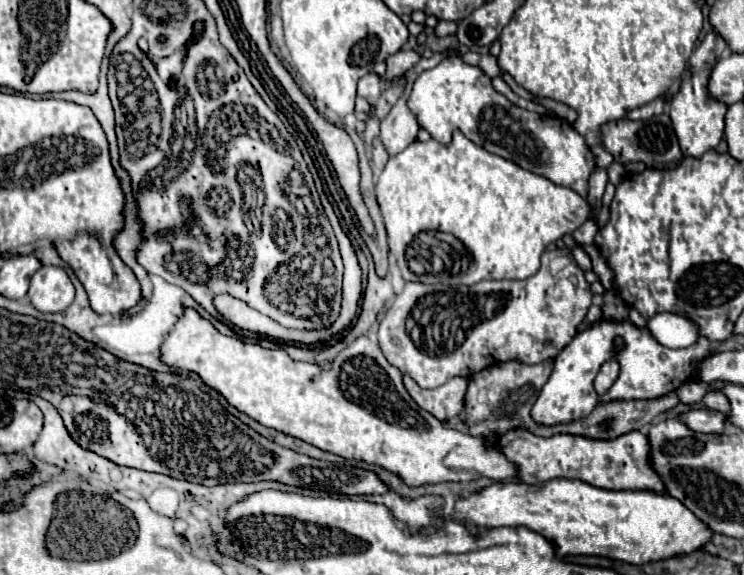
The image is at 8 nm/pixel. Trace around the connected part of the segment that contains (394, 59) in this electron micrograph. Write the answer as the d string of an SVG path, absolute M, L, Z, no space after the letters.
M396 52L396 54L392 54L388 60L386 60L386 72L382 74L382 80L386 80L386 82L390 82L390 80L394 80L396 76L402 76L404 72L408 72L414 64L418 64L418 60L420 60L420 56L416 54L416 52Z

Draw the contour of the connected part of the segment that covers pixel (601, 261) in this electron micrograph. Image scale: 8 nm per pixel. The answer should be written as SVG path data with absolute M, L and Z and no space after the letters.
M582 245L582 248L588 253L591 263L592 270L601 281L605 290L611 290L614 288L614 275L606 260L601 255L600 250L595 245Z

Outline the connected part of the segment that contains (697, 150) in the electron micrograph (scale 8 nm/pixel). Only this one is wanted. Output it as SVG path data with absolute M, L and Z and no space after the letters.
M710 30L706 34L706 38L702 40L702 44L694 50L694 54L690 58L688 74L684 76L678 94L670 102L672 126L674 126L674 132L678 136L678 142L680 142L680 148L684 152L684 156L700 158L708 150L716 148L720 144L722 136L724 136L724 118L726 118L728 106L720 104L716 100L708 100L708 90L706 90L710 66L724 52L724 48L726 48L726 40L718 32Z

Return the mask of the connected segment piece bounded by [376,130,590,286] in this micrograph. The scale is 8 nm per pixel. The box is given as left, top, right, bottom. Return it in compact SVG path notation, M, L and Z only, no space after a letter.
M454 130L450 144L436 140L412 142L404 152L392 156L376 182L376 198L388 230L390 252L398 258L398 268L404 280L416 280L410 272L404 252L410 240L422 230L442 230L454 234L472 254L474 266L462 274L462 284L480 280L524 280L538 272L540 256L548 244L560 240L566 232L572 234L590 214L586 200L572 188L558 186L544 176L520 168L518 164L496 156L482 146L470 142L460 130Z

